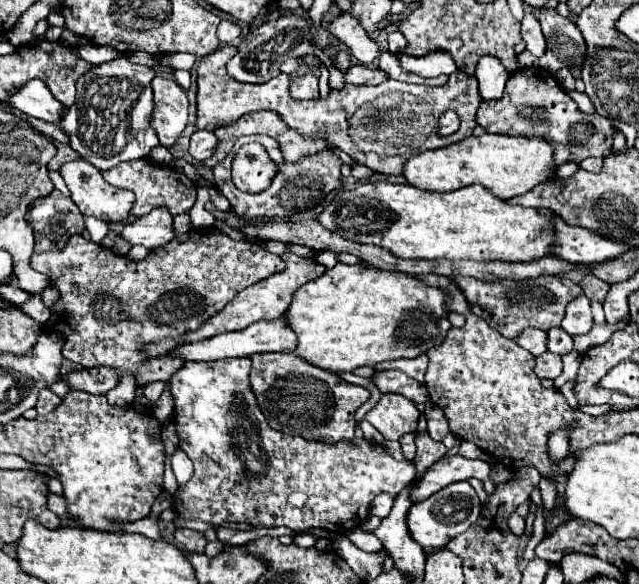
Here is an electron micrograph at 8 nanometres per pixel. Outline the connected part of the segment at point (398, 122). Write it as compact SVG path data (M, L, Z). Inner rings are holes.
M222 45L198 63L198 129L212 131L238 121L244 113L272 109L296 131L324 137L330 145L346 151L356 163L384 175L400 175L404 161L412 155L462 141L464 137L470 137L476 127L476 111L482 99L478 97L478 79L468 73L456 71L450 75L448 83L440 87L422 87L388 79L376 87L346 85L344 89L332 89L328 99L302 101L290 95L290 77L286 73L280 73L276 79L260 85L238 83L228 77L226 63L234 53L234 45ZM426 105L430 105L430 117L426 117ZM450 109L458 113L460 129L448 137L440 137L438 119Z

